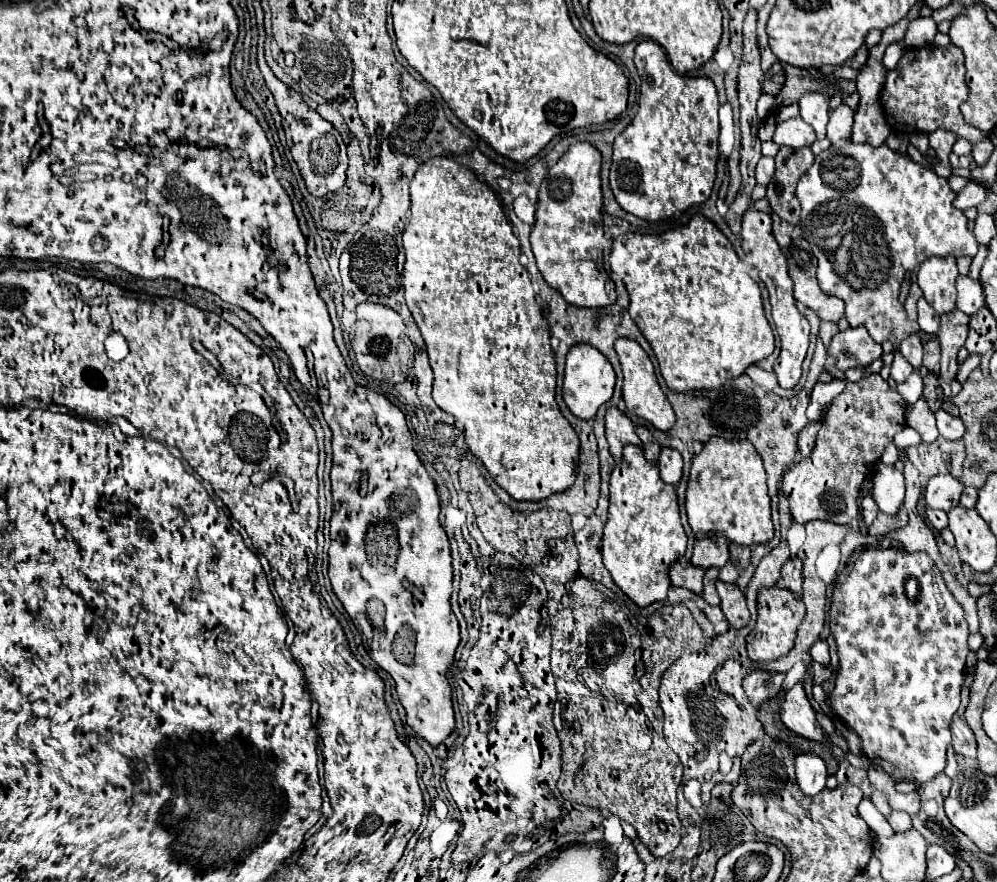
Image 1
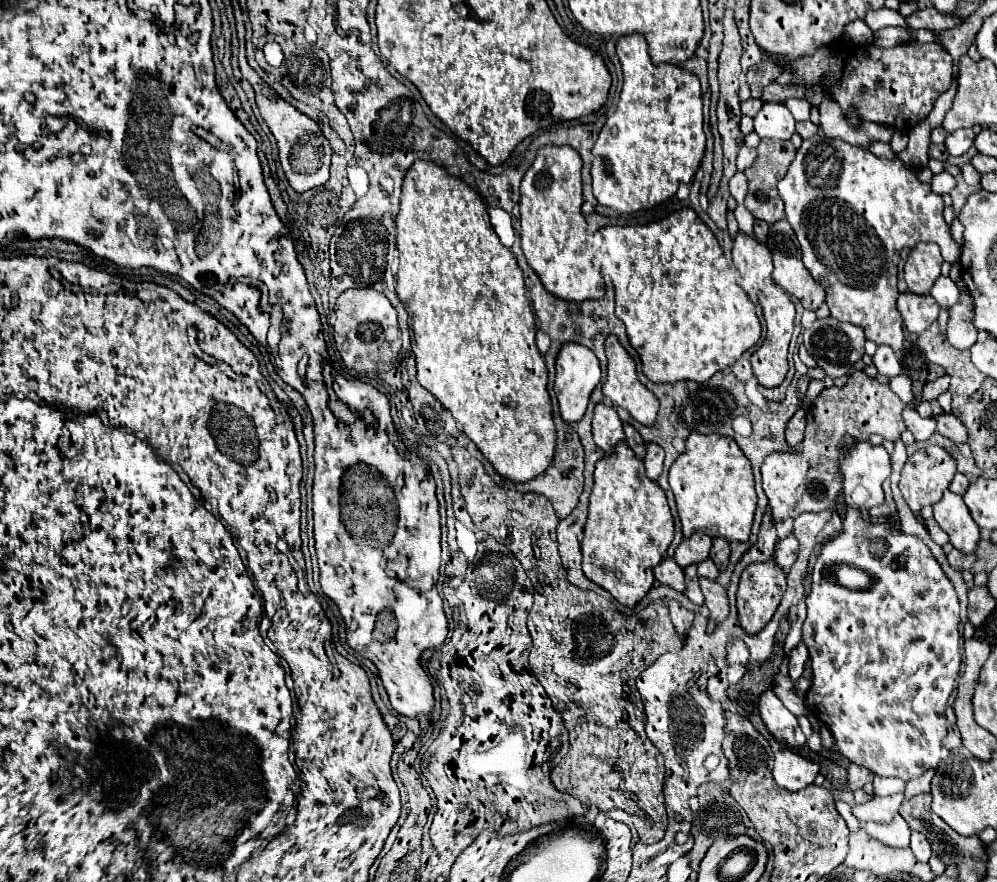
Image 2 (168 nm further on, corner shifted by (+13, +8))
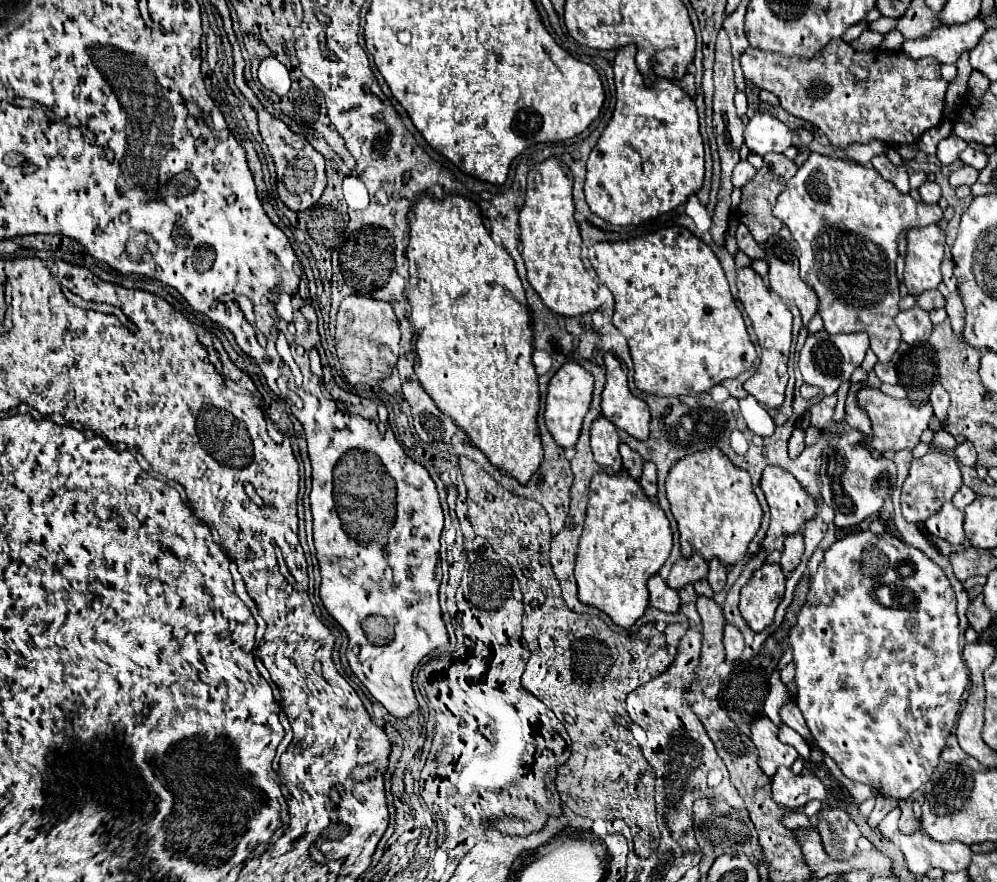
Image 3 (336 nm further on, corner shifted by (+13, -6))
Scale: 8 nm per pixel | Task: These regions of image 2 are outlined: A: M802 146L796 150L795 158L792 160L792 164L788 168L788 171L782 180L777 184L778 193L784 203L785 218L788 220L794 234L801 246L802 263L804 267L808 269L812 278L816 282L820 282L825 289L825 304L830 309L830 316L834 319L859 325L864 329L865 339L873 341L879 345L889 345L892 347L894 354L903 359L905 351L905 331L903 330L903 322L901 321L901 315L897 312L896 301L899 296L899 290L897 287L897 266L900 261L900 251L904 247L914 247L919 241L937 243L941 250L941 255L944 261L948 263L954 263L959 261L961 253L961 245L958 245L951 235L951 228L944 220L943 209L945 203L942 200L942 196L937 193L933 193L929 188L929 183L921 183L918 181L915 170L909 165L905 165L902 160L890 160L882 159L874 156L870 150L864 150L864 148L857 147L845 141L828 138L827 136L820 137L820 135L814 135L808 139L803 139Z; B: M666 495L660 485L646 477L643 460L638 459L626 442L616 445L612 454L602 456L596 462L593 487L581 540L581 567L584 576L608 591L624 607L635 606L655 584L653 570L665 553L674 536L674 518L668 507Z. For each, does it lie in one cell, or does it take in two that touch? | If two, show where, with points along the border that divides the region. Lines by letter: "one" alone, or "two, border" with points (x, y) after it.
A: one
B: one

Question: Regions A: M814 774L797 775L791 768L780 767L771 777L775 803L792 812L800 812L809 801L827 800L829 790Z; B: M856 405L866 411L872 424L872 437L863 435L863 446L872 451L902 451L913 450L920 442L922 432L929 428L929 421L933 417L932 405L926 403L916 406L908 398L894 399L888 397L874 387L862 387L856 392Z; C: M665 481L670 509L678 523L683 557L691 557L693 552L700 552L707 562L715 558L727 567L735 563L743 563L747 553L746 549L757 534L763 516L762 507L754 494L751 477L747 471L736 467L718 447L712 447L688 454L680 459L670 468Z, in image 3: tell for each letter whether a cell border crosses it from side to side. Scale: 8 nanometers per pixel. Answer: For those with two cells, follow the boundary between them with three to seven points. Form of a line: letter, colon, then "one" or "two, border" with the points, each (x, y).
A: one
B: one
C: one

